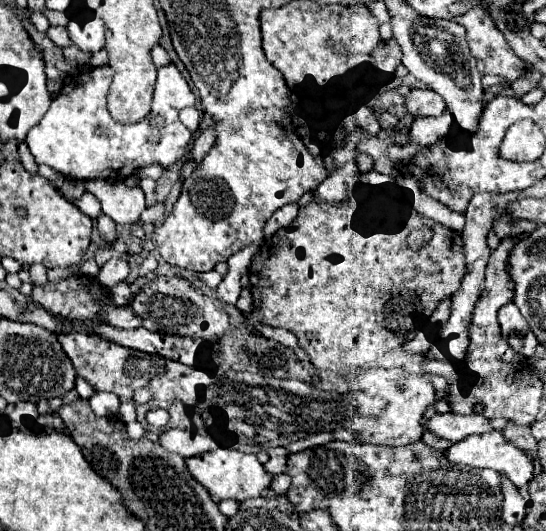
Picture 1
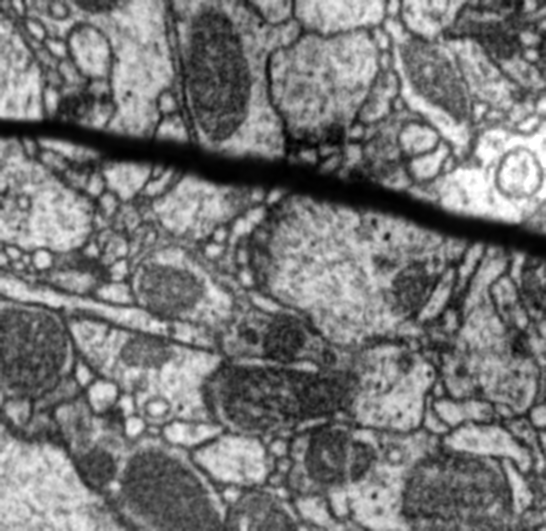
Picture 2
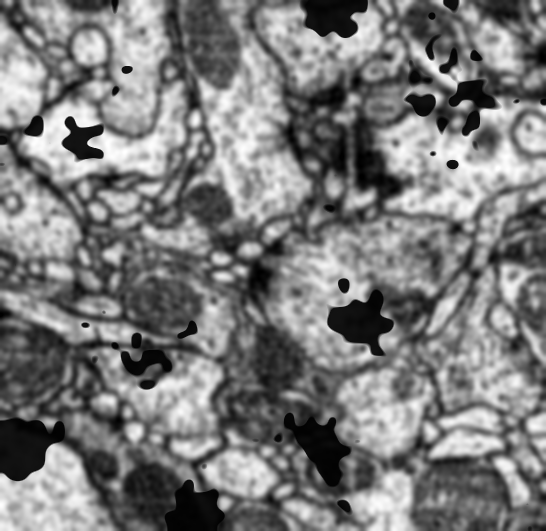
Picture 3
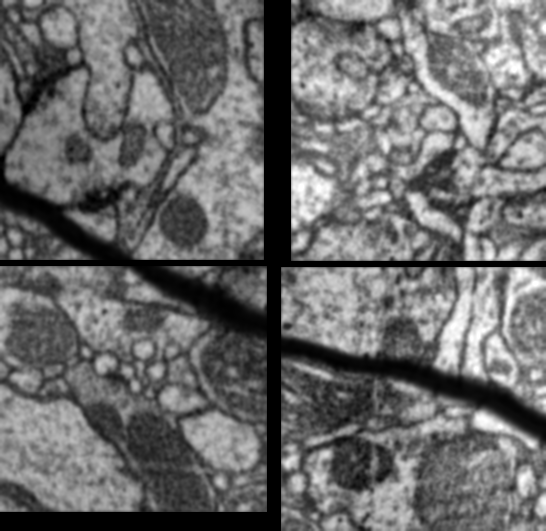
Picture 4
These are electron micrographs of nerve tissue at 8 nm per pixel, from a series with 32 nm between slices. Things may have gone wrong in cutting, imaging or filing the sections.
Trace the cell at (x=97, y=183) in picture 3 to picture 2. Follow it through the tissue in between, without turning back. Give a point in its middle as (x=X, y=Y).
(x=94, y=186)

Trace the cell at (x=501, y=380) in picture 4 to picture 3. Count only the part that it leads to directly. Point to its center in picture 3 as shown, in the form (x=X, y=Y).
(x=501, y=317)

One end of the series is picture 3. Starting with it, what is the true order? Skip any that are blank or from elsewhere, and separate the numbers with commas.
3, 2, 1, 4

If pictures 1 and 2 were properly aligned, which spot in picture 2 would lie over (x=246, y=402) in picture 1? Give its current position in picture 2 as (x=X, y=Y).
(x=251, y=384)

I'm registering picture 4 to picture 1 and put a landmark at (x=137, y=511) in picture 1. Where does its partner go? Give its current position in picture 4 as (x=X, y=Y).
(x=135, y=476)

